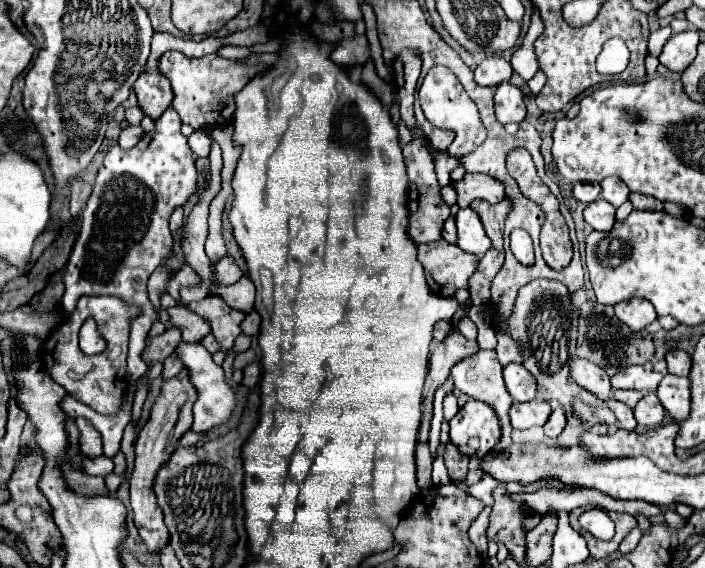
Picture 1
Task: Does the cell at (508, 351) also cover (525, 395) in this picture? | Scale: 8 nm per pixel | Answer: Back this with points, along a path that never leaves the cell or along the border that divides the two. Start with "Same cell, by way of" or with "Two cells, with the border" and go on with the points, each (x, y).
Two cells, with the border (503, 367), (508, 366), (512, 363), (523, 365)

